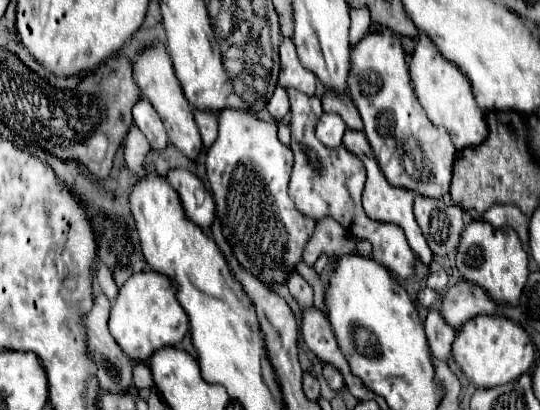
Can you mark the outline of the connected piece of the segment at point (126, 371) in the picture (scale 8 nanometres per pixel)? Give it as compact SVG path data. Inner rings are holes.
M99 294L83 322L89 338L87 350L93 354L93 360L99 366L99 388L101 392L119 394L133 386L133 362L119 350L119 346L115 346L107 330L109 310L111 302L107 296Z

